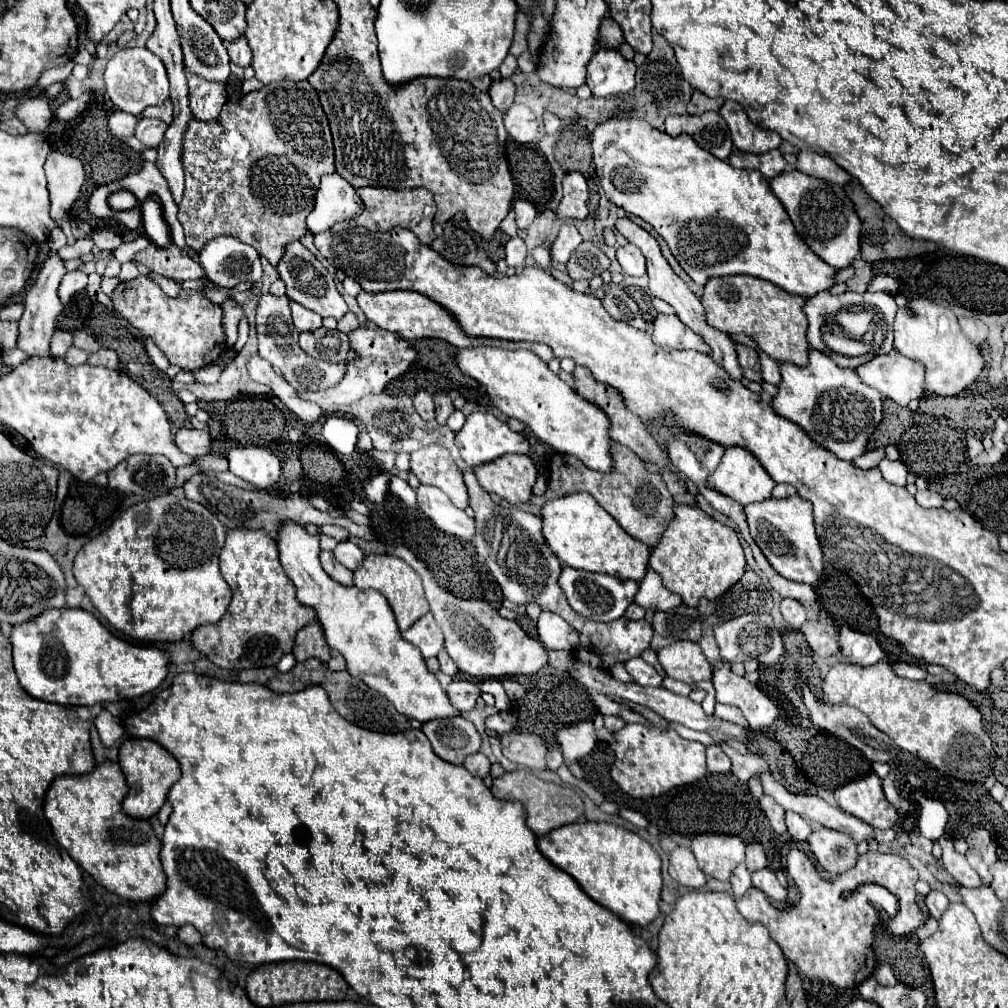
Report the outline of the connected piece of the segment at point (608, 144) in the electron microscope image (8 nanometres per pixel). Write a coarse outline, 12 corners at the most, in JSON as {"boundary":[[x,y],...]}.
{"boundary":[[643,119],[591,133],[607,199],[695,283],[835,285],[769,181]]}

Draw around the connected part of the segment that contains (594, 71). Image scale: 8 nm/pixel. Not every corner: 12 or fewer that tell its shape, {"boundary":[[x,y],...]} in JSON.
{"boundary":[[599,49],[587,63],[595,97],[629,93],[635,63],[615,49]]}

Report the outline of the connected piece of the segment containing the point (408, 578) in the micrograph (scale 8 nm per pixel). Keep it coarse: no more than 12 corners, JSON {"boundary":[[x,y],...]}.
{"boundary":[[367,555],[359,589],[383,593],[401,631],[429,613],[421,577],[395,555]]}

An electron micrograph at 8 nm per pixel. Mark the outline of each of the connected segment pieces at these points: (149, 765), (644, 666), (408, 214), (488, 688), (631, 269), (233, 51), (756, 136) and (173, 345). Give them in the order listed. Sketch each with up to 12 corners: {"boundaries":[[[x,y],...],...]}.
{"boundaries":[[[151,739],[123,741],[123,809],[149,819],[181,773]],[[641,657],[625,663],[639,685],[661,685],[661,675]],[[361,187],[355,225],[373,231],[411,229],[429,245],[435,237],[433,193]],[[486,679],[480,684],[482,693],[495,697],[495,706],[504,711],[511,707],[500,680]],[[635,245],[617,249],[627,275],[645,275],[645,257]],[[245,37],[223,41],[233,63],[247,67],[251,63],[251,49]],[[737,101],[719,109],[733,145],[765,153],[781,145],[775,131],[753,125]],[[123,281],[115,309],[185,371],[225,351],[207,289]]]}

